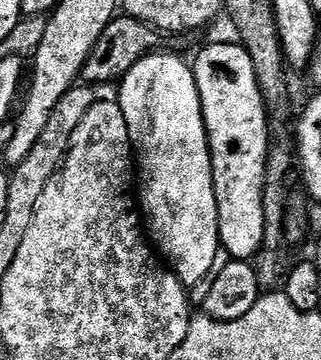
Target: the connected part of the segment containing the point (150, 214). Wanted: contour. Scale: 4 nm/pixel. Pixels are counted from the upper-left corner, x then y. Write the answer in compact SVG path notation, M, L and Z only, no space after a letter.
M165 50L151 52L142 58L119 81L118 103L130 130L134 153L134 172L138 177L138 211L146 229L147 239L161 261L172 269L185 289L192 289L217 267L216 255L221 255L218 230L218 202L214 194L212 155L202 114L202 102L196 85L193 65Z

